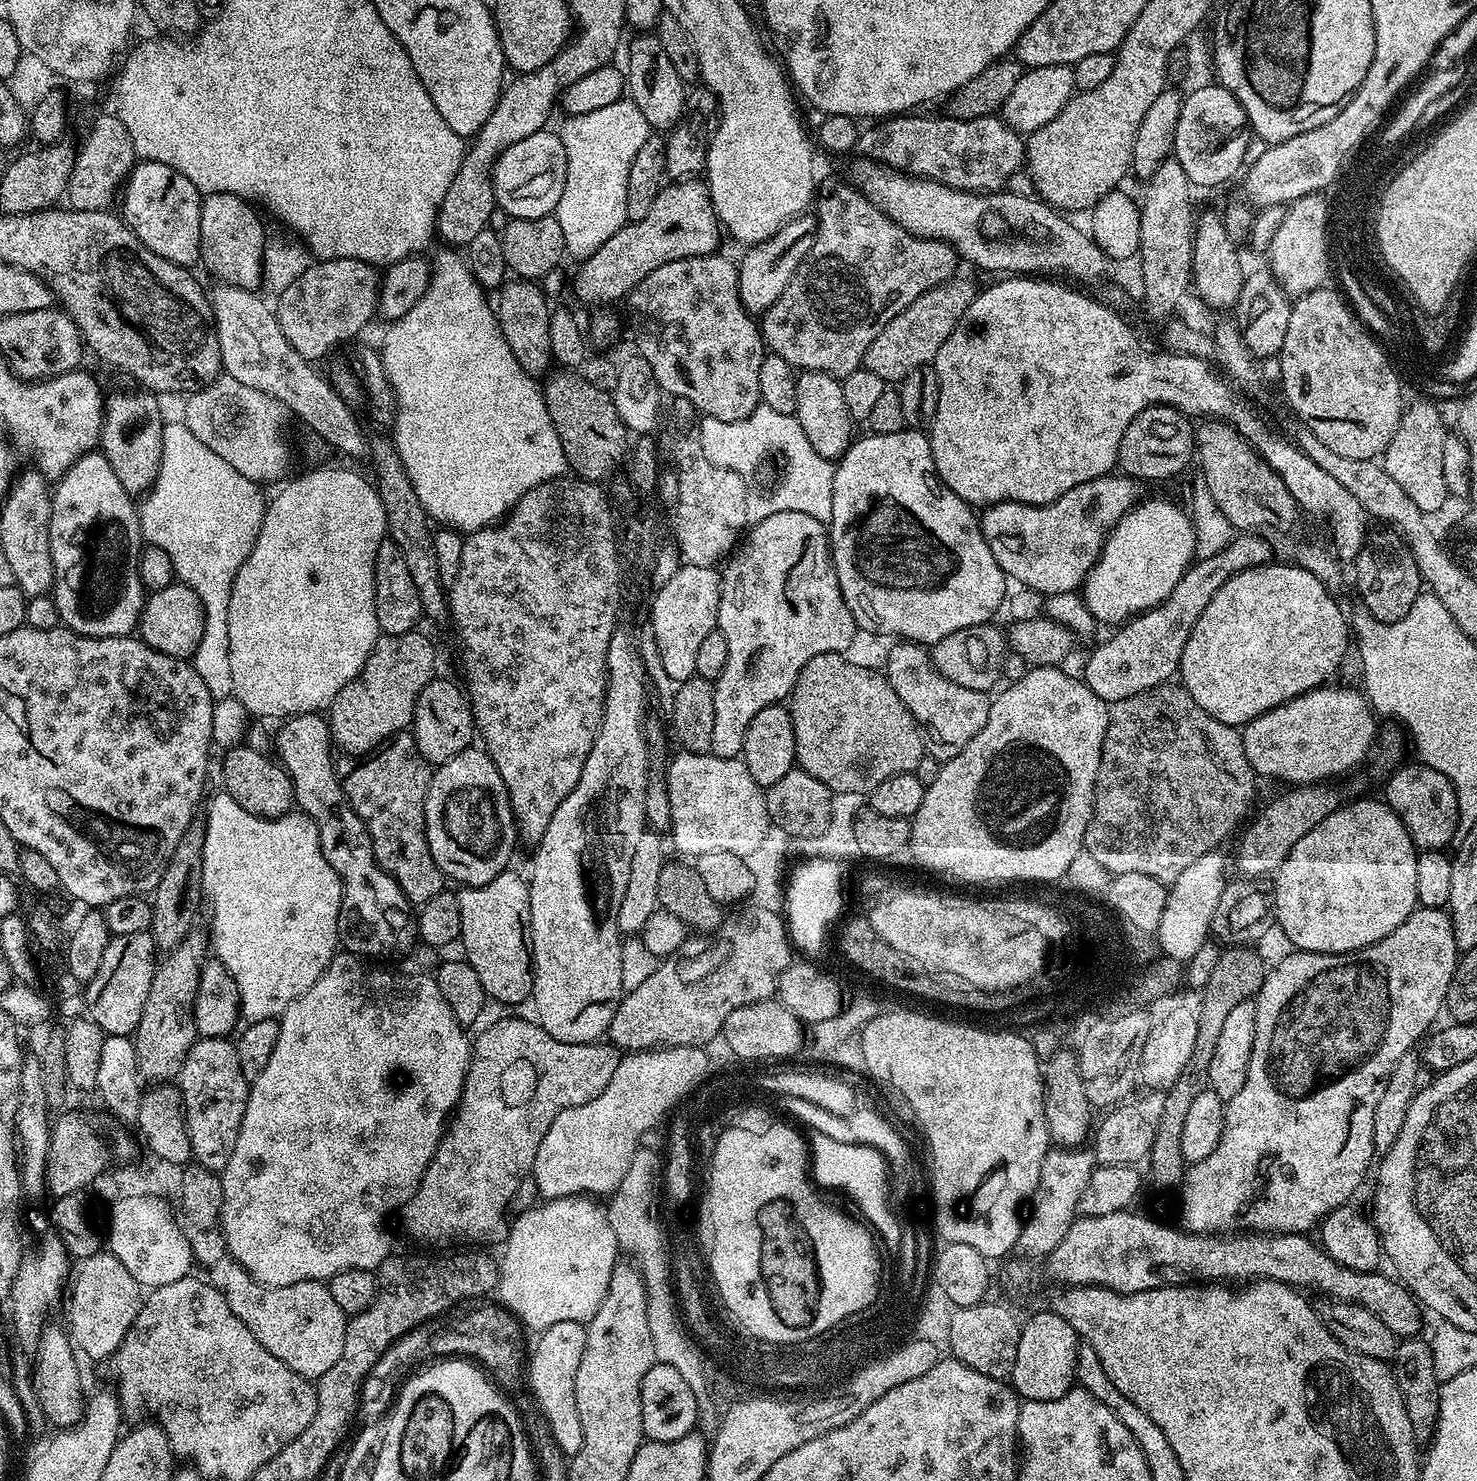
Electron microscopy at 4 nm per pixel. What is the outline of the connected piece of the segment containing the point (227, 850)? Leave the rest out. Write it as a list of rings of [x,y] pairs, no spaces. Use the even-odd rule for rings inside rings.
[[[217,791],[218,794],[208,804],[208,816],[203,817],[204,822],[204,845],[202,846],[202,892],[212,903],[212,928],[210,927],[210,948],[215,959],[230,970],[234,982],[238,982],[238,994],[240,995],[240,1014],[248,1024],[262,1022],[263,1020],[274,1020],[280,1017],[290,1006],[290,1002],[297,1000],[326,970],[326,966],[332,961],[338,951],[338,910],[342,898],[343,884],[340,882],[340,875],[326,862],[326,858],[320,849],[320,839],[316,824],[308,815],[299,810],[293,810],[286,816],[279,816],[268,820],[264,816],[250,814],[250,810],[242,810],[234,798],[226,791]]]

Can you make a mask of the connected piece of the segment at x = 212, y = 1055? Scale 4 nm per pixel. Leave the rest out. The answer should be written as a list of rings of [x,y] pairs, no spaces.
[[[205,1036],[197,1039],[188,1052],[178,1077],[184,1121],[192,1147],[192,1160],[206,1170],[220,1174],[234,1154],[238,1130],[246,1114],[250,1082],[238,1066],[238,1054],[231,1039]]]

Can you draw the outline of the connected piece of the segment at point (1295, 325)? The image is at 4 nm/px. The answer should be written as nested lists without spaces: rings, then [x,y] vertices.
[[[1321,286],[1307,292],[1292,304],[1286,342],[1282,342],[1278,357],[1280,384],[1294,416],[1314,432],[1322,446],[1330,446],[1330,450],[1342,454],[1342,458],[1376,460],[1388,448],[1390,438],[1394,438],[1400,425],[1400,416],[1406,407],[1406,399],[1400,393],[1402,383],[1360,328],[1346,326],[1346,322],[1340,326],[1336,322],[1338,316],[1334,302],[1340,302],[1344,296],[1335,287],[1328,287]]]

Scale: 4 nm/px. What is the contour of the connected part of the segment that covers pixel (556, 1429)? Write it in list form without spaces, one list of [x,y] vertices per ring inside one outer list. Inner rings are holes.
[[[571,1320],[570,1322],[554,1322],[554,1326],[543,1329],[536,1340],[536,1349],[531,1349],[530,1359],[526,1364],[526,1381],[536,1404],[549,1422],[550,1434],[565,1457],[571,1458],[582,1450],[582,1421],[578,1419],[578,1402],[574,1402],[574,1378],[578,1374],[578,1362],[582,1362],[582,1350],[586,1350],[587,1327]]]

